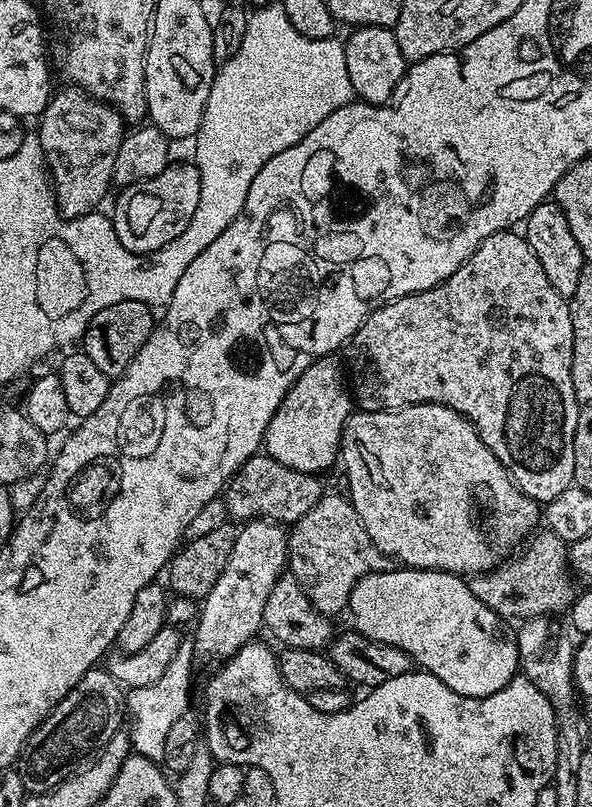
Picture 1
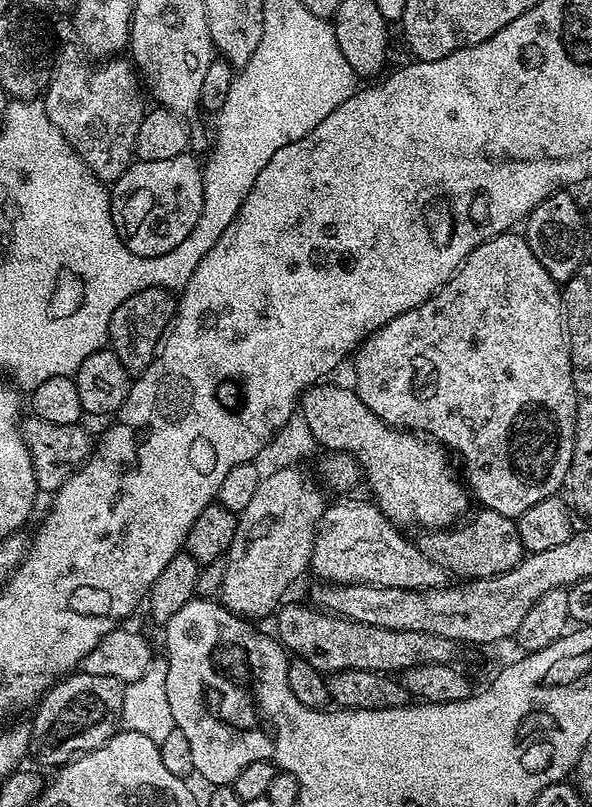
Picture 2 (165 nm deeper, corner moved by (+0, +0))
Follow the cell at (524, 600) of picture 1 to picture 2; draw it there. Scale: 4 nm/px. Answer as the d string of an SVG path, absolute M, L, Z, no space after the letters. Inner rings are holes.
M486 507L476 511L459 526L424 530L414 540L418 550L422 550L422 554L426 554L430 562L434 562L434 566L441 568L445 574L452 575L453 572L456 578L465 578L467 581L508 572L518 566L518 562L526 555L513 517L498 514Z

